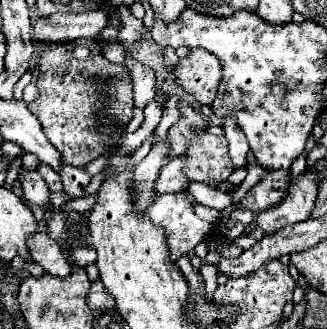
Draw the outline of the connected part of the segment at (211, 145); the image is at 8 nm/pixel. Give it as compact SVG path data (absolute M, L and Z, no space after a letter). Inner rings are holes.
M210 131L198 135L186 149L188 165L186 175L190 181L200 181L210 187L226 181L234 171L226 137L218 137Z

